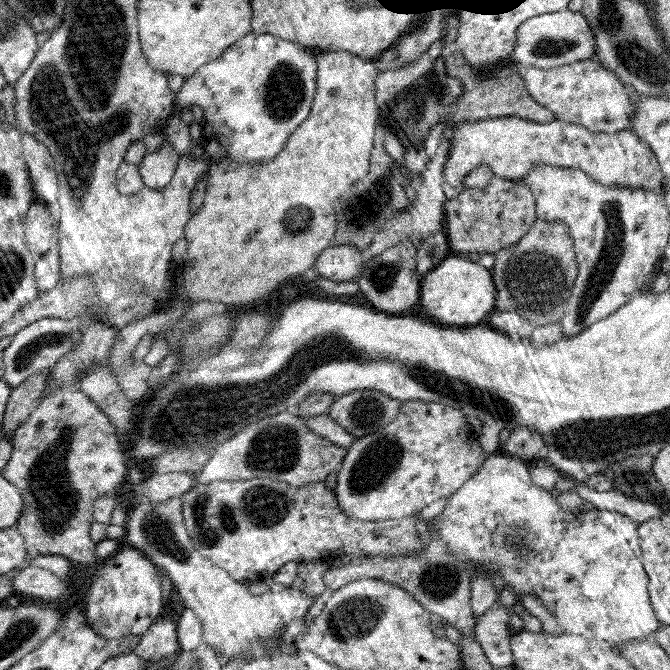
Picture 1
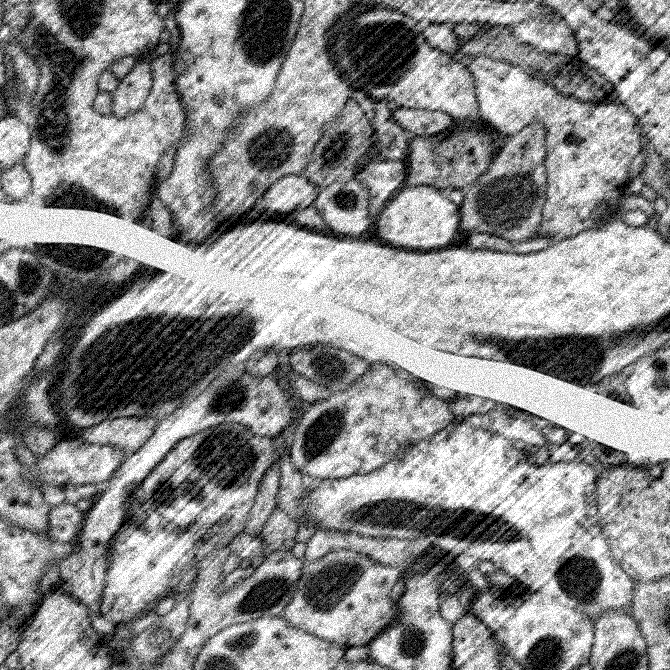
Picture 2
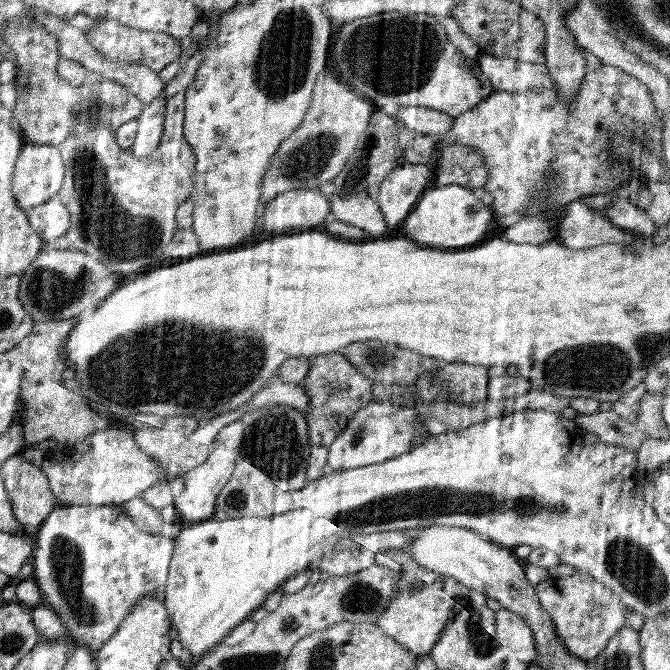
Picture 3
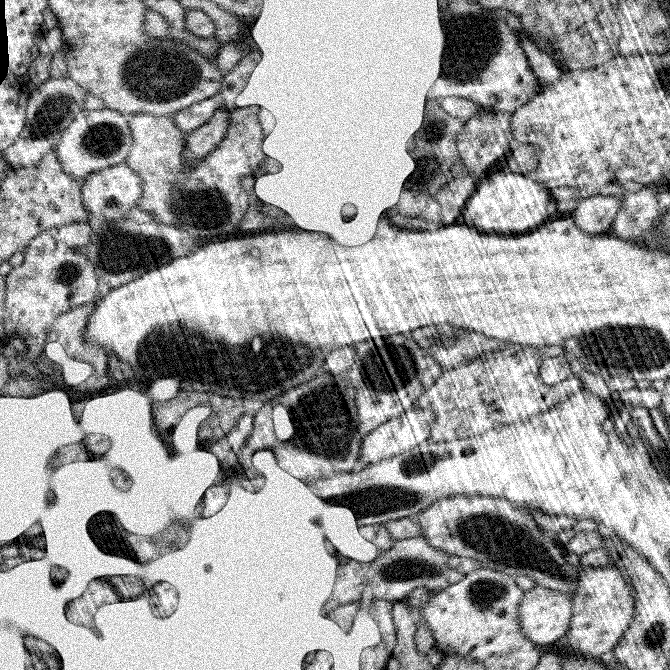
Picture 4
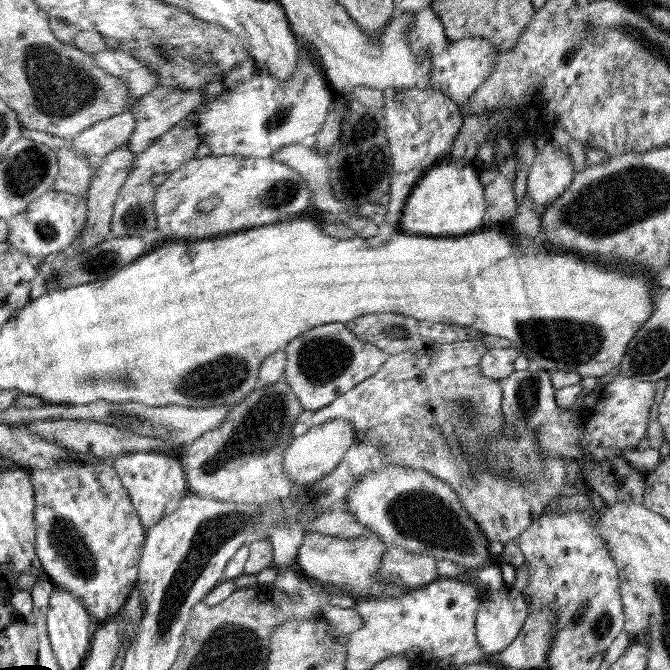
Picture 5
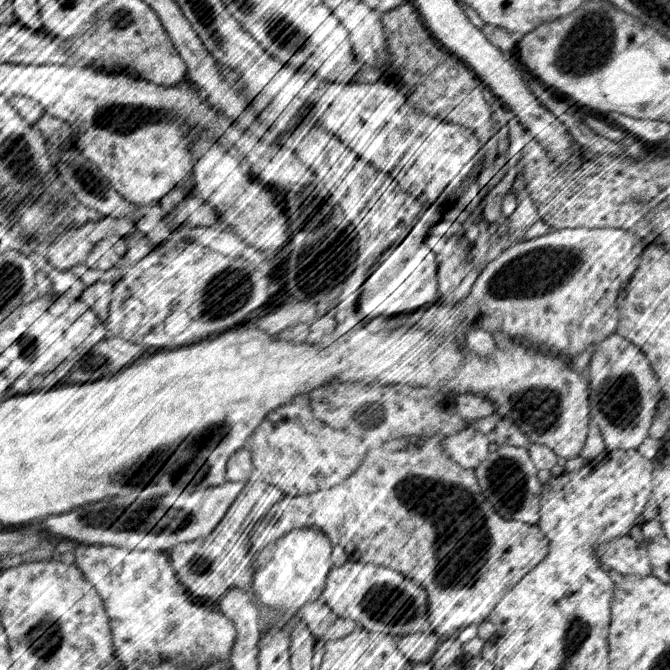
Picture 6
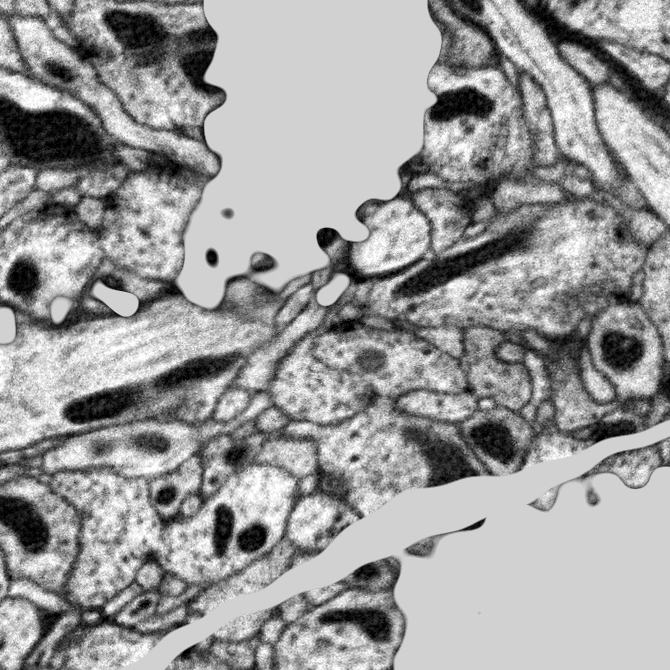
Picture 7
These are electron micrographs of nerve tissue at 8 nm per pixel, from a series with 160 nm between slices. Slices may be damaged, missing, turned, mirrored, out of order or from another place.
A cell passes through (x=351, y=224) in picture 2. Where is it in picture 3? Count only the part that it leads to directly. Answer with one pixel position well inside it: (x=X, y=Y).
(x=363, y=211)

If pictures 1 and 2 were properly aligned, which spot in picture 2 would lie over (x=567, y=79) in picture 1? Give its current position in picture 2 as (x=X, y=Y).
(x=543, y=19)

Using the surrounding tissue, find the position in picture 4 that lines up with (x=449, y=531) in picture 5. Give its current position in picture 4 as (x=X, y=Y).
(x=481, y=536)

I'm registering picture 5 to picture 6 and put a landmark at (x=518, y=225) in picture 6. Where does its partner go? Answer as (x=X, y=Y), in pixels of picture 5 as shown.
(x=559, y=145)

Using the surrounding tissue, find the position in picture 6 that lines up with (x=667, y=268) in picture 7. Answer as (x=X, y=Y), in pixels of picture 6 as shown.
(x=640, y=289)

